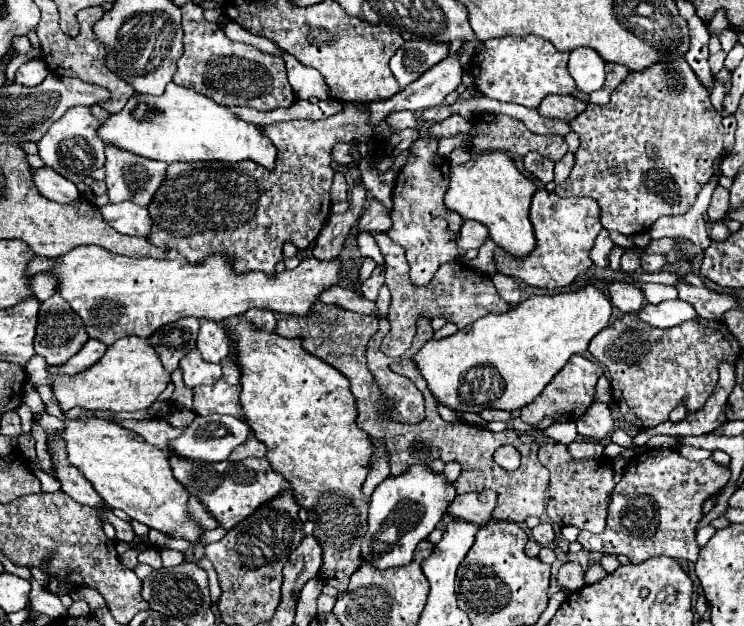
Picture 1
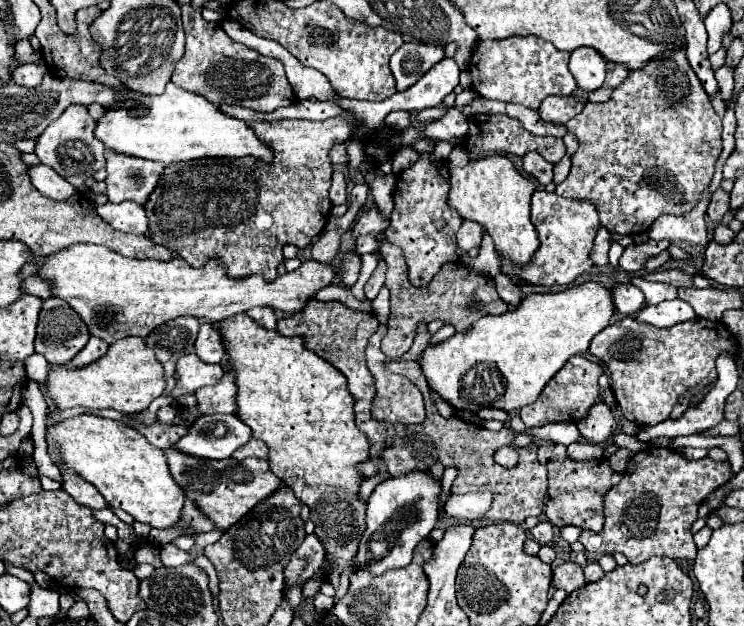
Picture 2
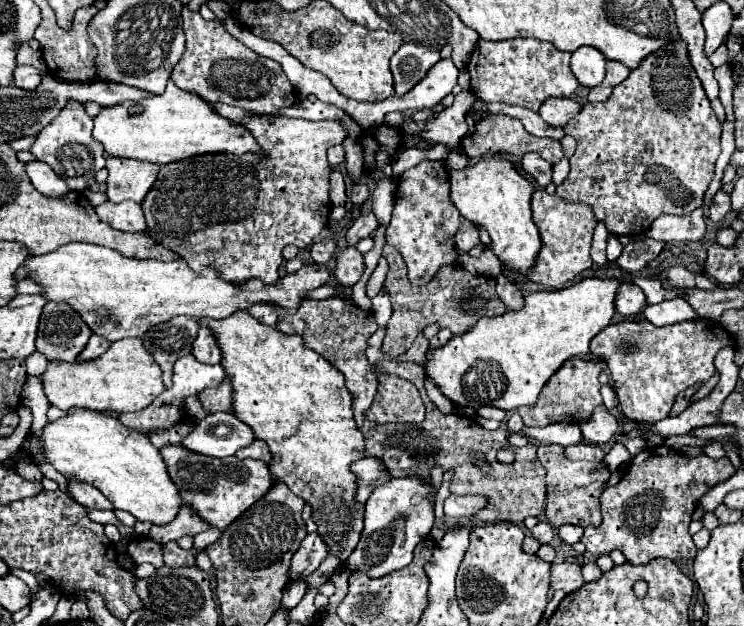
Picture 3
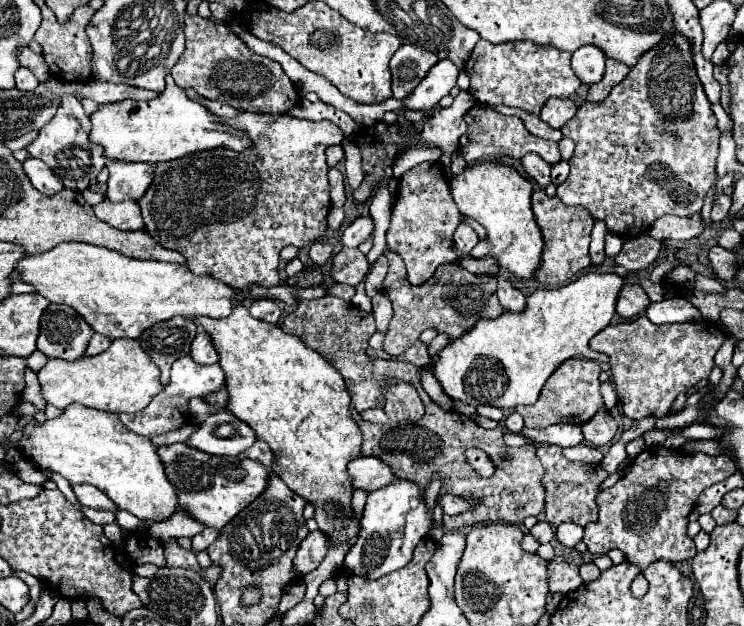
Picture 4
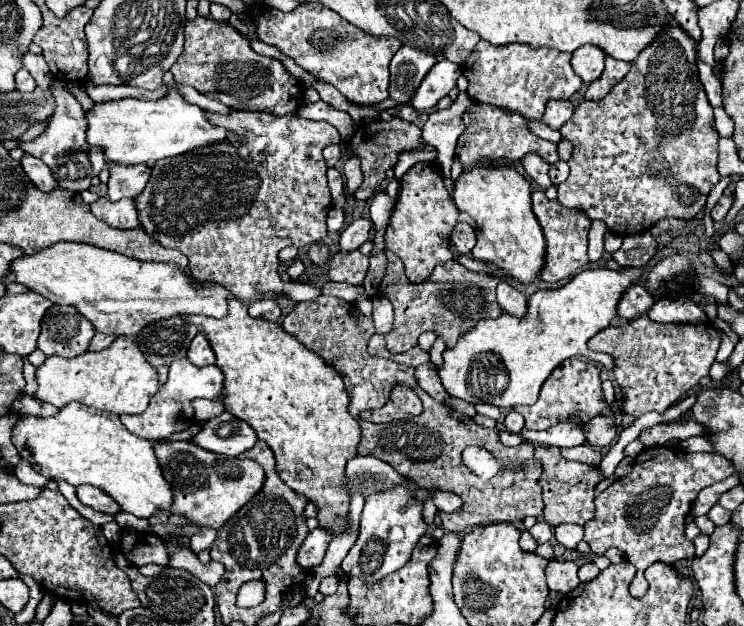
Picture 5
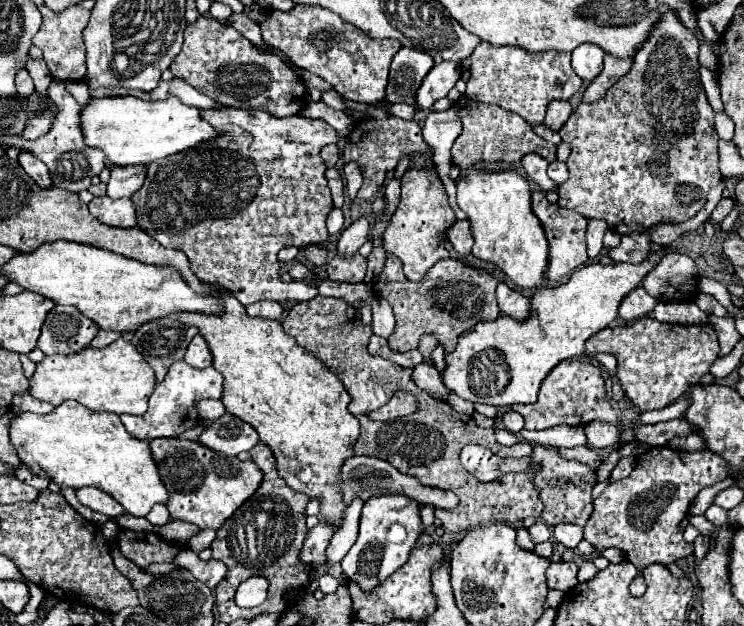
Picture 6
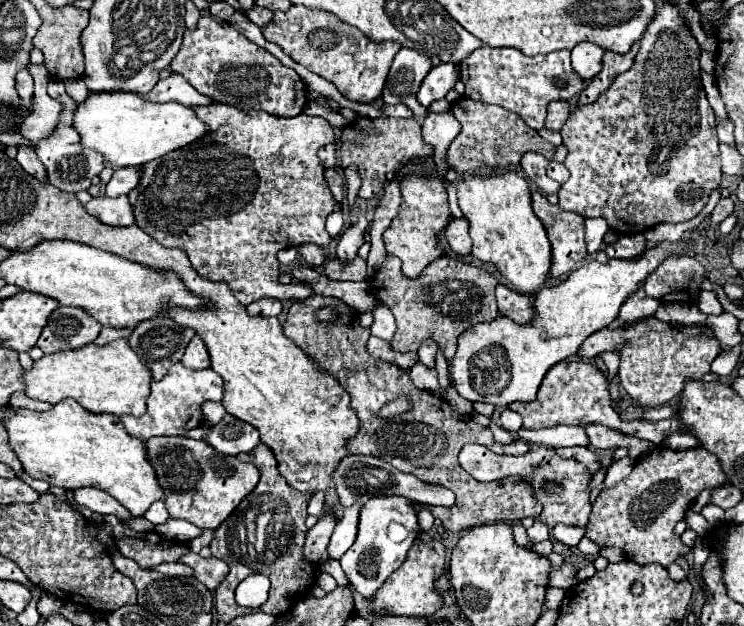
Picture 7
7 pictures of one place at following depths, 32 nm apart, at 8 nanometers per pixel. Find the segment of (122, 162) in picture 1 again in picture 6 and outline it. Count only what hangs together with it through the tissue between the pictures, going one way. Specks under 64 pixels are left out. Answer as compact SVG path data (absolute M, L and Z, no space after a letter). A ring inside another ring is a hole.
M124 166L124 168L112 168L110 170L110 182L108 182L108 196L112 200L118 198L130 198L134 192L138 192L146 180L146 166Z

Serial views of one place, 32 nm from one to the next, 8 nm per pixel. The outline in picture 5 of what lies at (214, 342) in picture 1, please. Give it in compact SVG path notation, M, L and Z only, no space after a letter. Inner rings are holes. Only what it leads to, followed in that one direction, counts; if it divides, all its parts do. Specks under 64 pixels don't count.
M202 332L192 340L190 350L188 350L188 358L196 366L210 366L210 364L214 364L216 354L212 354L212 346L210 346L208 338Z

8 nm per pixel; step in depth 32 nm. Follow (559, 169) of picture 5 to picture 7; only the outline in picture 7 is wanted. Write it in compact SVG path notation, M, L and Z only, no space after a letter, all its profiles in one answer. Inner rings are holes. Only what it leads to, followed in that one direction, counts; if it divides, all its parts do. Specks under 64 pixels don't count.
M550 162L550 164L548 164L548 176L550 176L552 180L556 180L558 184L564 184L564 182L568 180L570 172L568 172L568 168L566 168L564 164L560 164L560 162Z

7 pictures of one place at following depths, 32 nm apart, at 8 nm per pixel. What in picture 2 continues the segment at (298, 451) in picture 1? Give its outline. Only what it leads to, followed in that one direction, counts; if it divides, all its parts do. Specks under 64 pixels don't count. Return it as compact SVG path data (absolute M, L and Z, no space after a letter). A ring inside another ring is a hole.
M236 314L218 322L228 350L228 366L236 372L238 384L238 418L252 428L252 436L268 446L270 470L280 476L310 508L310 520L316 524L314 534L326 548L326 560L332 564L328 582L336 588L336 600L348 592L348 578L356 570L354 556L366 528L366 500L360 498L364 476L356 472L356 464L370 458L368 438L354 424L354 396L348 392L348 382L342 372L332 368L320 356L306 352L300 338L284 338L276 330L266 330L252 322L246 314Z

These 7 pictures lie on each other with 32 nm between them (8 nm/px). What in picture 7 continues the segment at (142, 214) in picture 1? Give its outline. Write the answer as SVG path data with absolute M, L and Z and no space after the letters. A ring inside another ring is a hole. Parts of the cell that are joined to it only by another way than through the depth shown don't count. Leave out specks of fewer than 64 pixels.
M118 196L118 198L92 198L86 204L86 210L96 216L100 222L110 224L110 226L132 226L134 224L134 212L132 212L132 204L128 202L126 196Z

